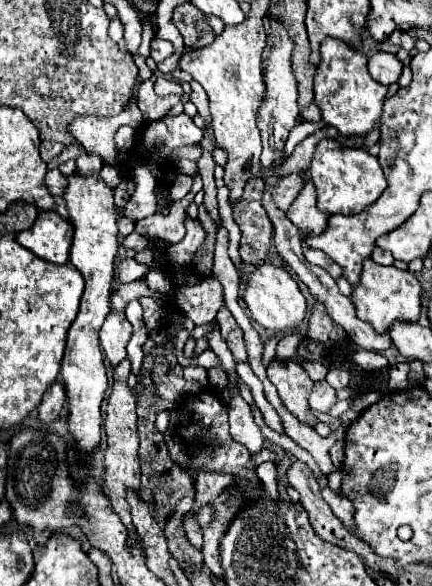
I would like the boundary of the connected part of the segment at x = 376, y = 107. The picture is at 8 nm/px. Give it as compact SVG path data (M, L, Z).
M326 39L320 47L320 65L316 67L314 77L314 101L322 111L322 119L336 127L342 135L366 135L374 129L376 121L382 115L382 105L388 93L388 87L376 83L366 69L366 55L358 49L340 43L338 39Z

